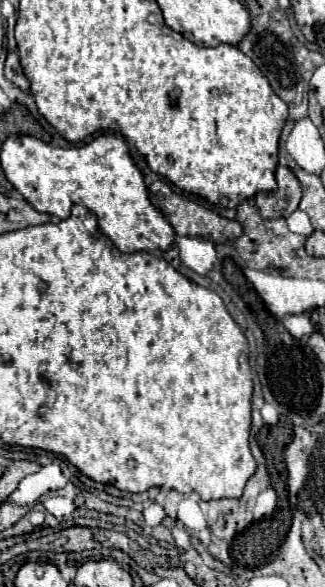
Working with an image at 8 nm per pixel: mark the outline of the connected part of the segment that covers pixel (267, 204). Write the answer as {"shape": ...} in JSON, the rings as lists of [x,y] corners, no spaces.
{"shape":[[[288,167],[276,169],[276,191],[260,191],[256,193],[256,207],[264,215],[264,219],[276,219],[276,217],[288,217],[298,209],[302,191],[300,183],[294,177],[294,173]]]}

